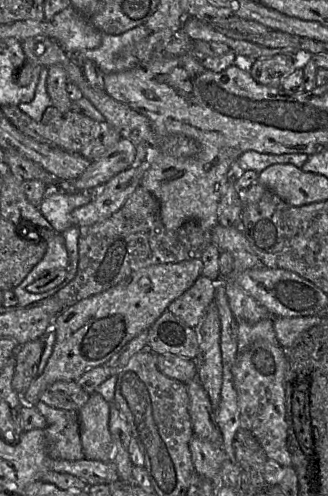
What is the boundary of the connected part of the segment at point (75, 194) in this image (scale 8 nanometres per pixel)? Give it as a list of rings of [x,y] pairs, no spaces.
[[[51,190],[39,205],[39,210],[50,223],[56,233],[75,226],[71,213],[74,209],[87,204],[91,199],[91,191]]]

